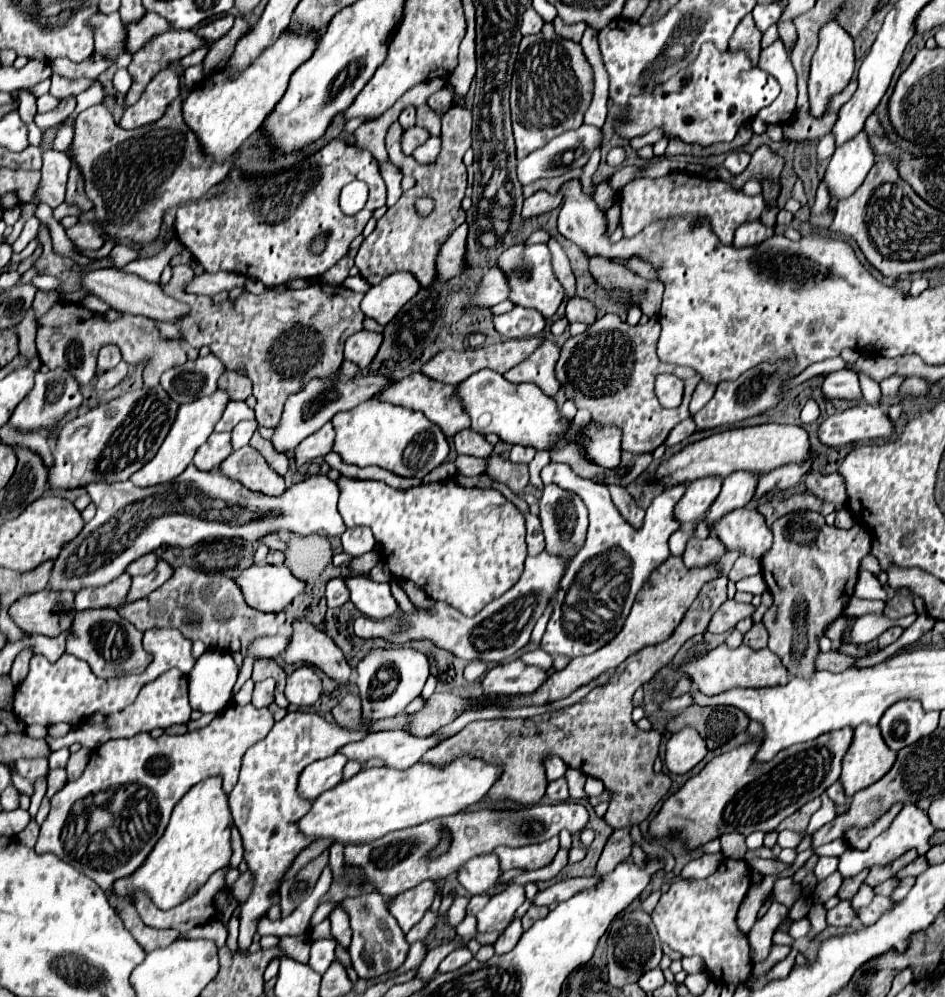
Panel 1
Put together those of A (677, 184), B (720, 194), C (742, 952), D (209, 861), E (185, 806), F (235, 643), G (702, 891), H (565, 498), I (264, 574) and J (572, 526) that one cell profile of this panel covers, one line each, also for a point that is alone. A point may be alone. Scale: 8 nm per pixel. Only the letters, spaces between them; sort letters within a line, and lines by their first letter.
A B
C G
D E
F
H J
I

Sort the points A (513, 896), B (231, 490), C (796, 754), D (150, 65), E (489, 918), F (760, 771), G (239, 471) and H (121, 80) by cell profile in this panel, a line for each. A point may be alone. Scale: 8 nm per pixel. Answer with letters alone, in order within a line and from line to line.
A E
B
C F
D
G
H

